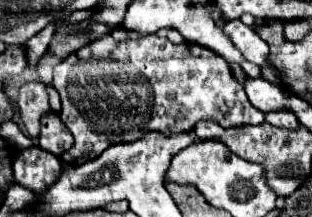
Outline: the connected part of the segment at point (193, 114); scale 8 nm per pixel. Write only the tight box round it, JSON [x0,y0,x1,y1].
[52,34,264,164]

